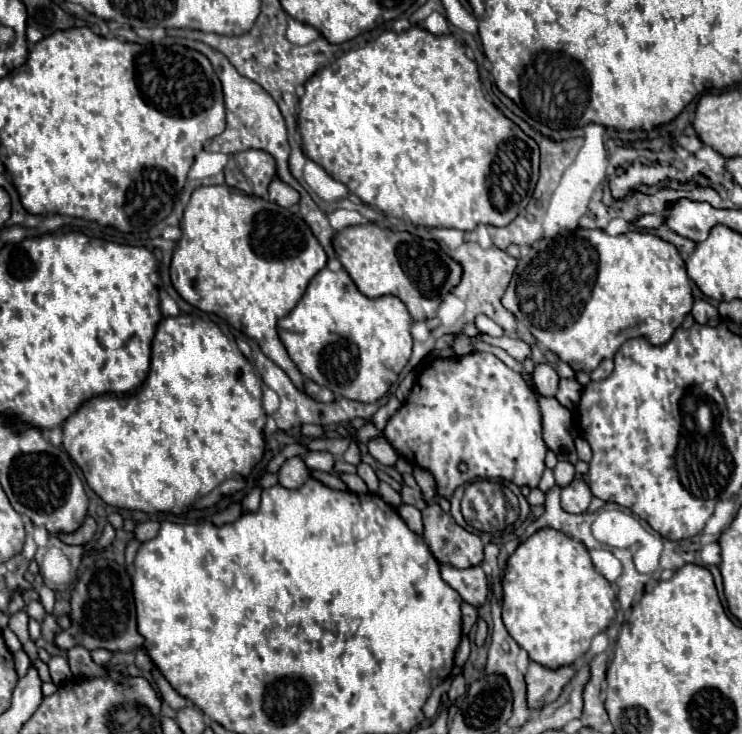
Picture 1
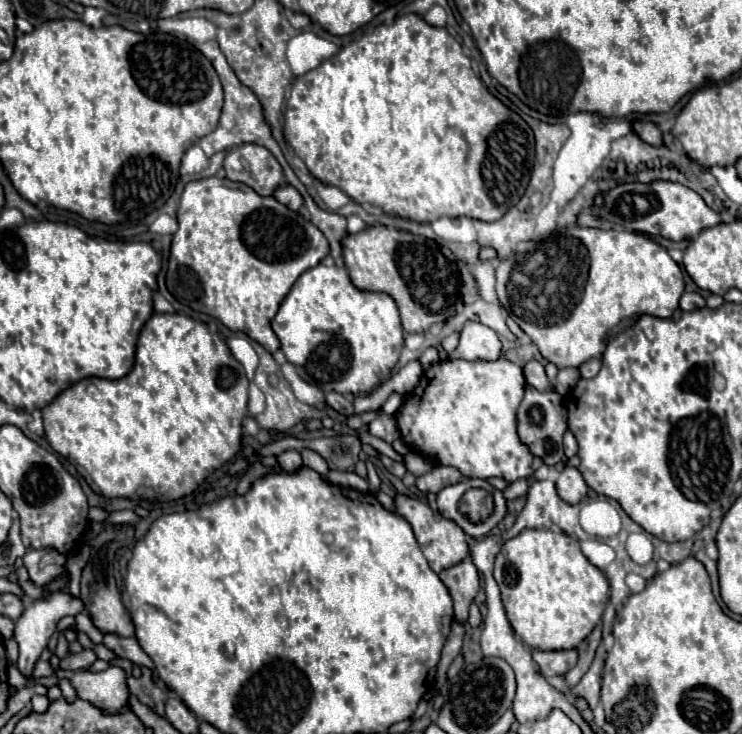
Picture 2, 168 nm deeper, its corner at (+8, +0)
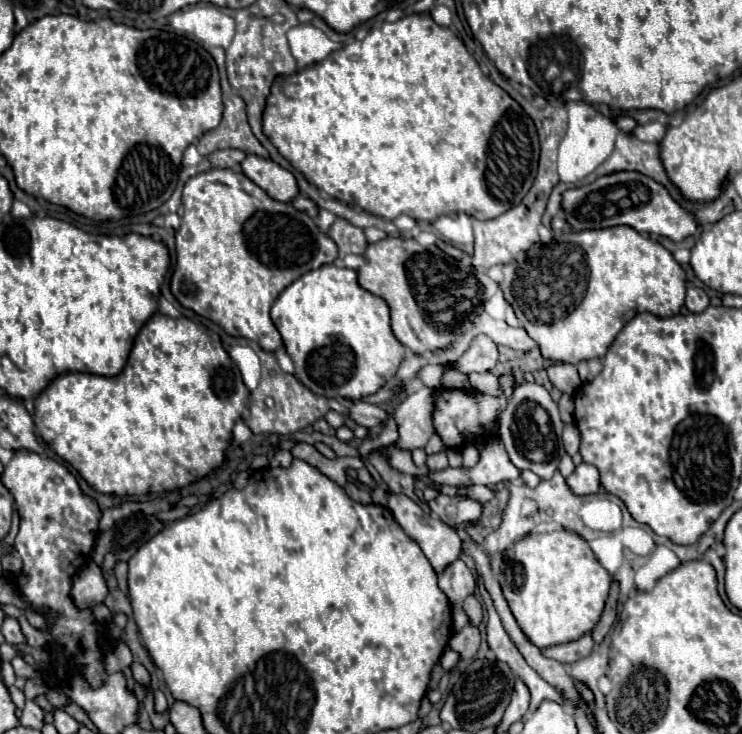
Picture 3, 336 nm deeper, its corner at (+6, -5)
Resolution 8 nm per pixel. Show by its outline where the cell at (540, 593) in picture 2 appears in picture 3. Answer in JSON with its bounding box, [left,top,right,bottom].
[500,530,610,646]

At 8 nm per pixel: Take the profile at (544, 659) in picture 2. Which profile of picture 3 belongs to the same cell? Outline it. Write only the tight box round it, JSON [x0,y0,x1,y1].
[542,634,594,664]

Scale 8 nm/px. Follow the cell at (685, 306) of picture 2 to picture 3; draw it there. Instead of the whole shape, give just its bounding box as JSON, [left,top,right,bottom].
[686,288,710,312]

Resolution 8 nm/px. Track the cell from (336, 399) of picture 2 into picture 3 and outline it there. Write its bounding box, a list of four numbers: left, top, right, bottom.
[350,400,390,428]

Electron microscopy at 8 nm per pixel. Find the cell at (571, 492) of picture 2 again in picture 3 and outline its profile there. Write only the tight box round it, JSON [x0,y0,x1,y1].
[566,464,600,496]

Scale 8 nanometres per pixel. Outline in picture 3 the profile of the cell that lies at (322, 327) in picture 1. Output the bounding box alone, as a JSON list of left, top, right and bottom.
[272,264,404,400]

